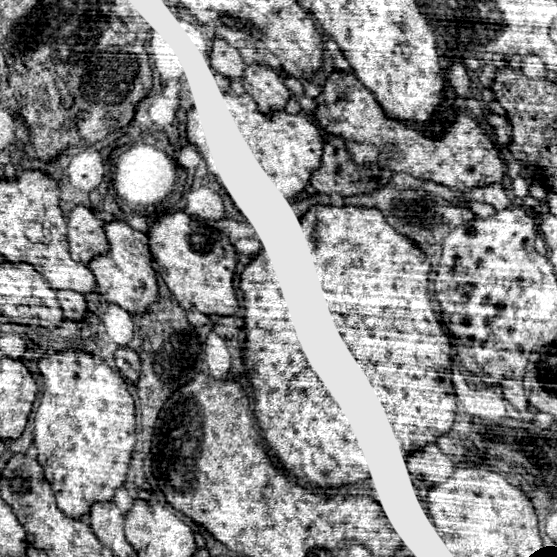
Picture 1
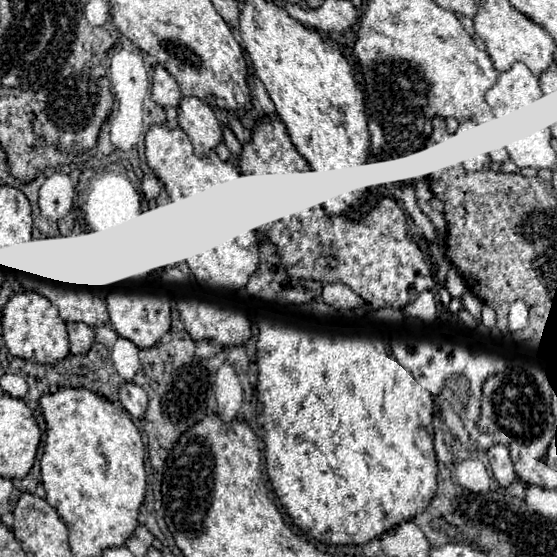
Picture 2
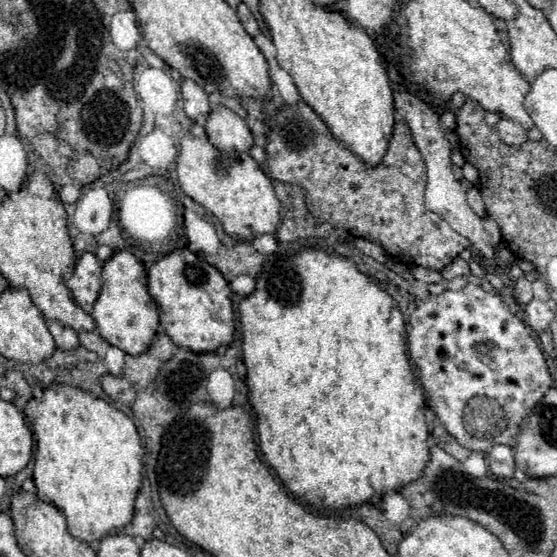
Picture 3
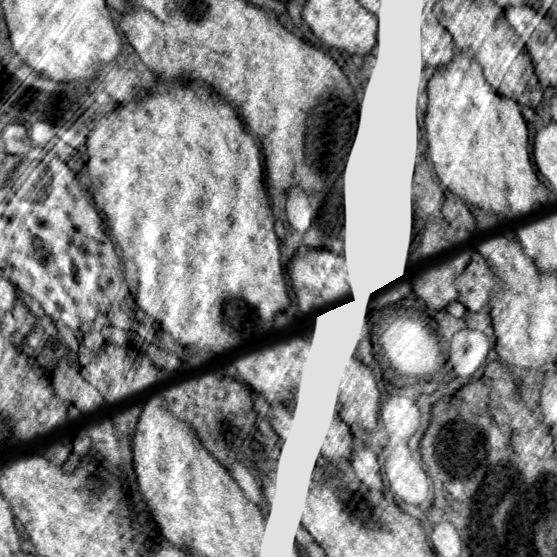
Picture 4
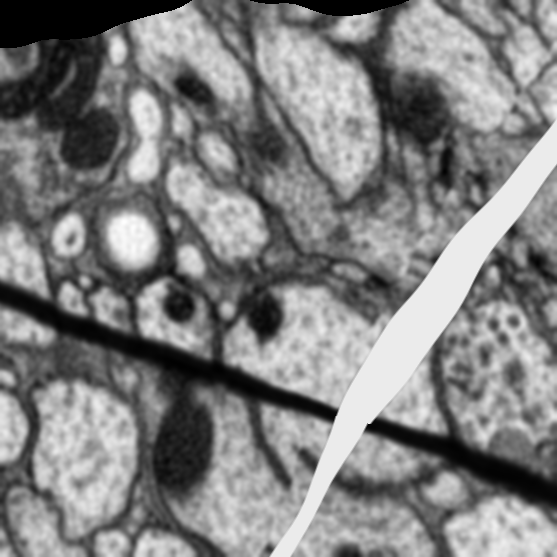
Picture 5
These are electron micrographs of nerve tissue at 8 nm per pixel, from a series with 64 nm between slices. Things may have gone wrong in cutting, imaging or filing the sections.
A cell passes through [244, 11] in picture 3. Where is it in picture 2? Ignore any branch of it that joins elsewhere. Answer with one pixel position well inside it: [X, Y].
[227, 8]

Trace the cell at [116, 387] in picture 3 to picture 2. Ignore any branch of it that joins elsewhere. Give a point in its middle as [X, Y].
[135, 401]

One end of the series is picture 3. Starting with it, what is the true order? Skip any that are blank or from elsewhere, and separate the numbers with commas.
3, 4, 5, 2, 1

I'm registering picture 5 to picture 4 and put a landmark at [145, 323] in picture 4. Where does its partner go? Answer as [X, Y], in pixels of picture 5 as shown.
[366, 303]

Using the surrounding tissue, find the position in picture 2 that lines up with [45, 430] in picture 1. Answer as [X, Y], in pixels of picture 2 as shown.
[51, 473]

